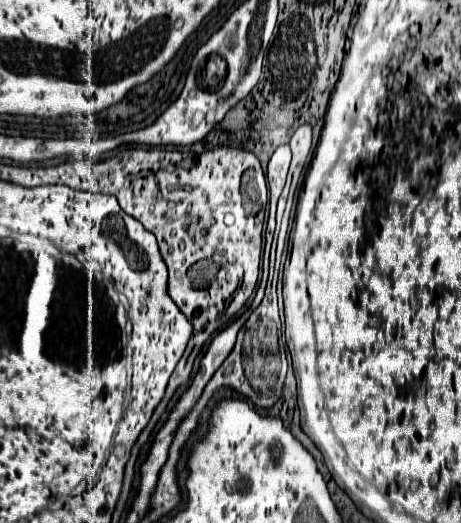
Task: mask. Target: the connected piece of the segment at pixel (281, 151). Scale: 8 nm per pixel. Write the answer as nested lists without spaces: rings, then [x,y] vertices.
[[[282,145],[274,151],[270,163],[268,163],[268,191],[270,191],[270,213],[276,211],[276,201],[284,189],[284,181],[286,181],[286,173],[288,173],[288,165],[290,165],[290,147]]]

